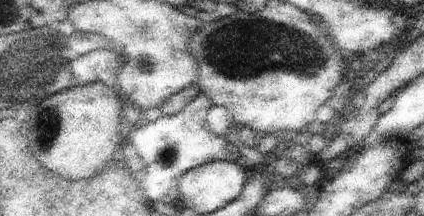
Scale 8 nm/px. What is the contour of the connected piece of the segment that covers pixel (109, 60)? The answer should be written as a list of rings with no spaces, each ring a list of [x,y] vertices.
[[[93,50],[71,61],[71,74],[77,86],[102,81],[120,92],[116,75],[122,65],[122,59],[110,50]]]

